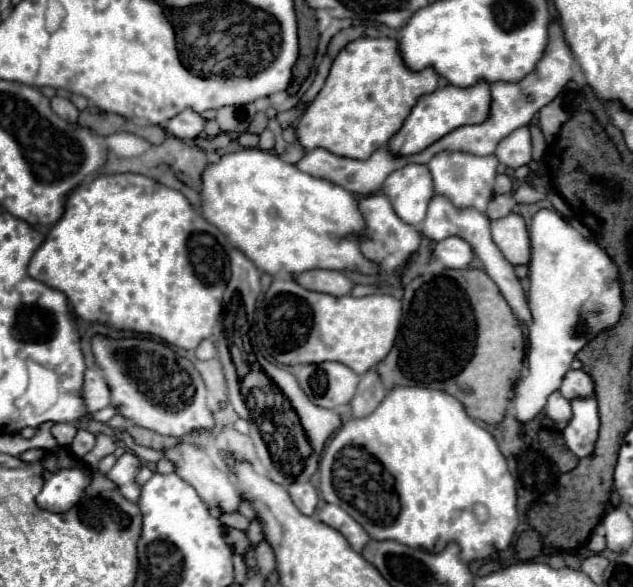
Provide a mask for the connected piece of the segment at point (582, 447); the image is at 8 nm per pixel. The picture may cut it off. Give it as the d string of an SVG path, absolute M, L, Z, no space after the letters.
M575 399L571 401L573 419L563 429L565 443L579 459L589 457L595 449L599 433L599 413L595 399Z

